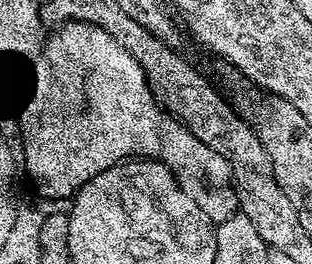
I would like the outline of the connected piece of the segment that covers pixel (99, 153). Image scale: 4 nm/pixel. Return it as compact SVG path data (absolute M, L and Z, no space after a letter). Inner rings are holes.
M70 20L61 23L59 27L60 29L49 40L47 37L43 41L40 51L36 53L31 61L31 64L33 63L32 89L29 90L28 97L24 100L24 109L21 112L19 109L18 112L20 141L24 143L24 171L27 179L32 179L32 184L36 187L37 193L35 192L35 195L37 197L45 196L45 198L40 197L45 201L60 200L63 196L72 198L75 197L77 190L83 184L90 182L90 178L102 174L102 170L110 170L110 166L122 164L129 158L151 158L160 161L161 164L166 165L172 171L181 190L190 198L194 198L194 203L198 206L198 210L202 210L202 214L206 214L206 218L210 218L213 225L226 222L226 218L237 215L240 203L238 202L236 188L232 184L232 167L230 162L226 162L226 158L222 158L222 154L210 150L210 146L206 146L206 142L202 142L185 124L180 123L179 119L171 111L165 110L162 107L161 101L154 95L154 89L149 84L142 66L134 58L134 54L130 54L130 50L126 50L126 46L116 40L106 30L102 30L96 24L89 24L86 20Z

